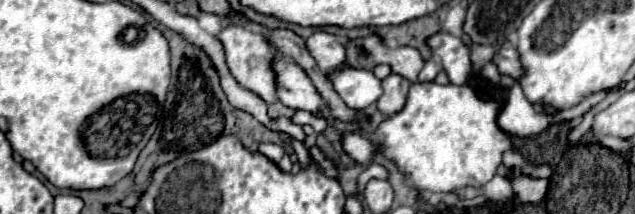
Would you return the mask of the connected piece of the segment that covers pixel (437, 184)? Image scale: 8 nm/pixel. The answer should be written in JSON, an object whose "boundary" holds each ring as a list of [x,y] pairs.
{"boundary":[[[416,82],[408,90],[406,104],[402,106],[400,112],[388,116],[382,120],[376,128],[376,132],[382,136],[378,142],[378,150],[394,162],[404,178],[412,184],[412,188],[424,192],[450,192],[454,188],[462,186],[482,186],[486,184],[494,174],[496,168],[500,166],[502,152],[512,148],[510,136],[502,132],[496,124],[500,104],[498,102],[484,102],[476,96],[476,92],[464,84],[464,86],[438,86],[434,82]]]}

